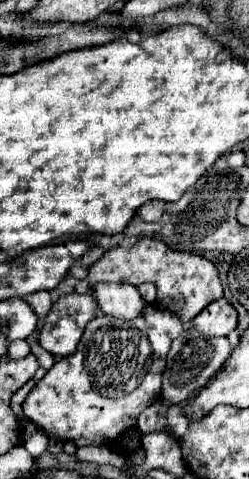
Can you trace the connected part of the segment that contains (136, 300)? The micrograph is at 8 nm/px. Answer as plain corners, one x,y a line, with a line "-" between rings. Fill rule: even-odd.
103,283
95,285
93,289
99,307
105,315
121,319
121,321
133,321
143,317
145,307
149,303
141,297
139,289
129,283

